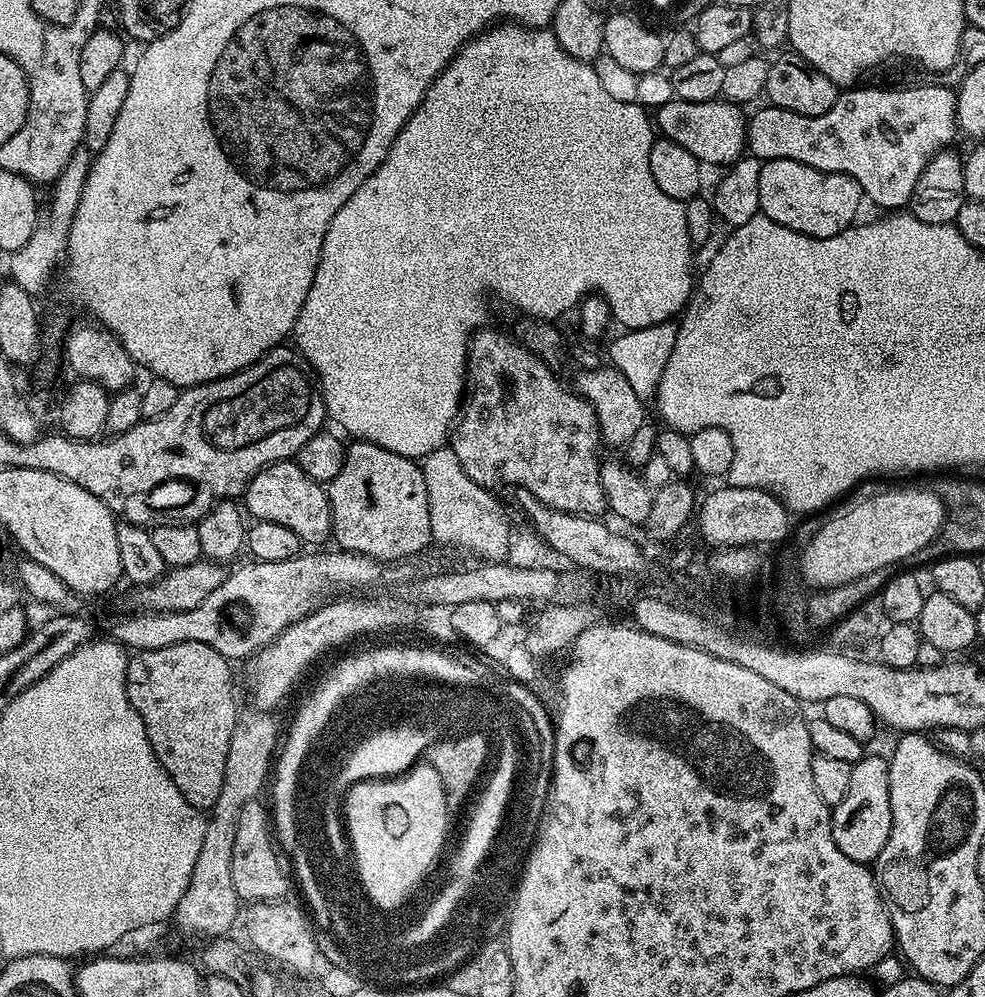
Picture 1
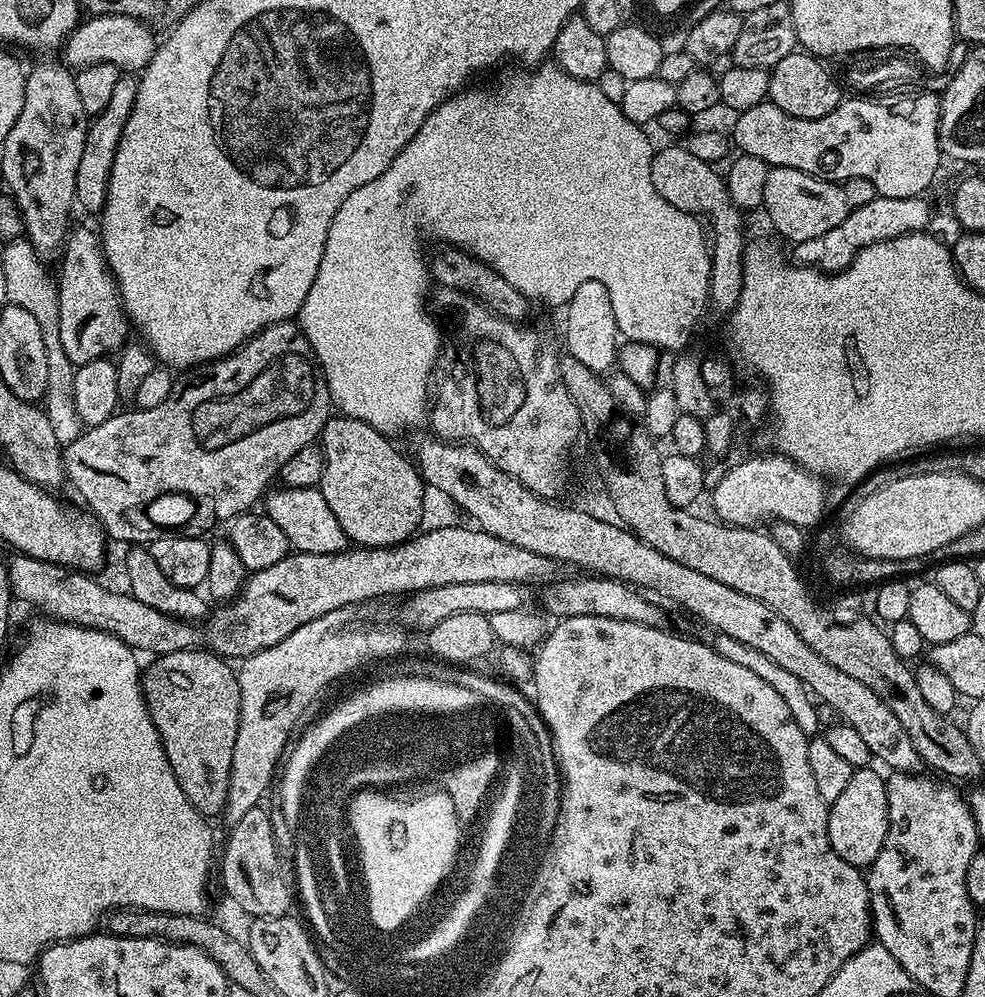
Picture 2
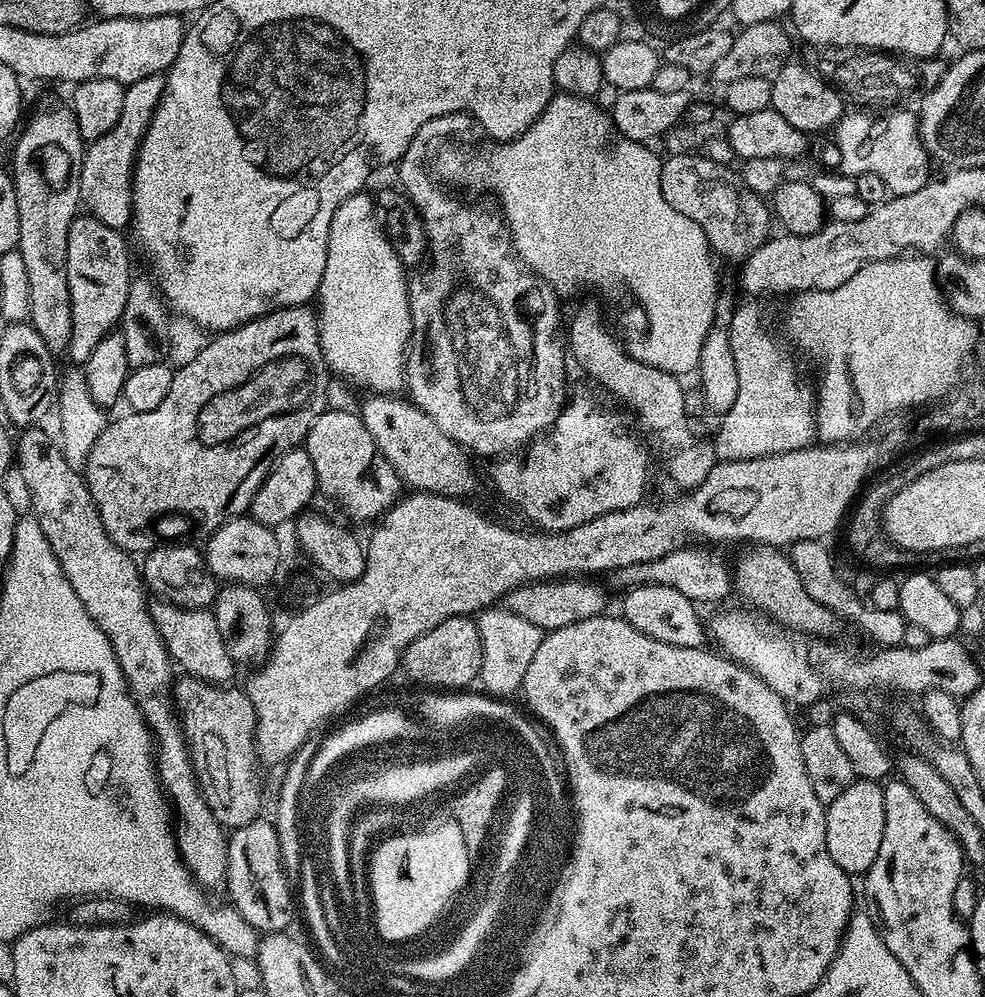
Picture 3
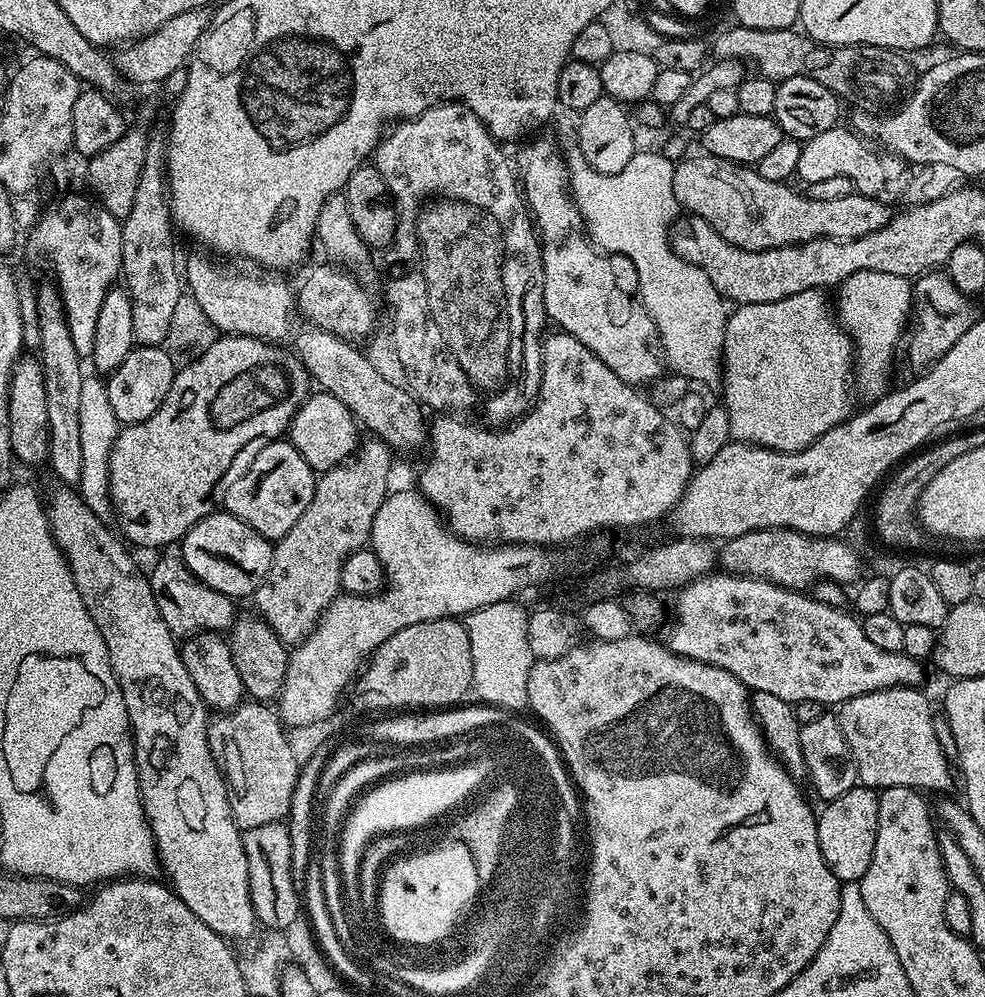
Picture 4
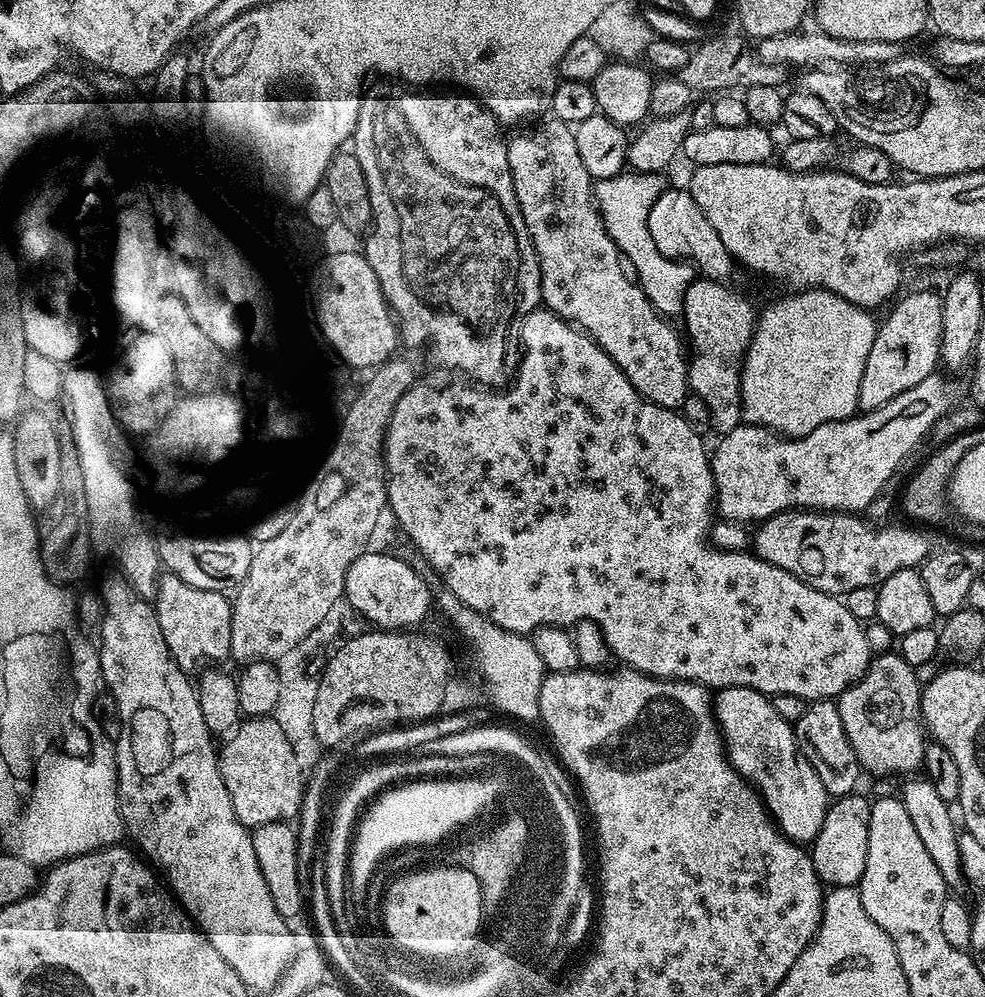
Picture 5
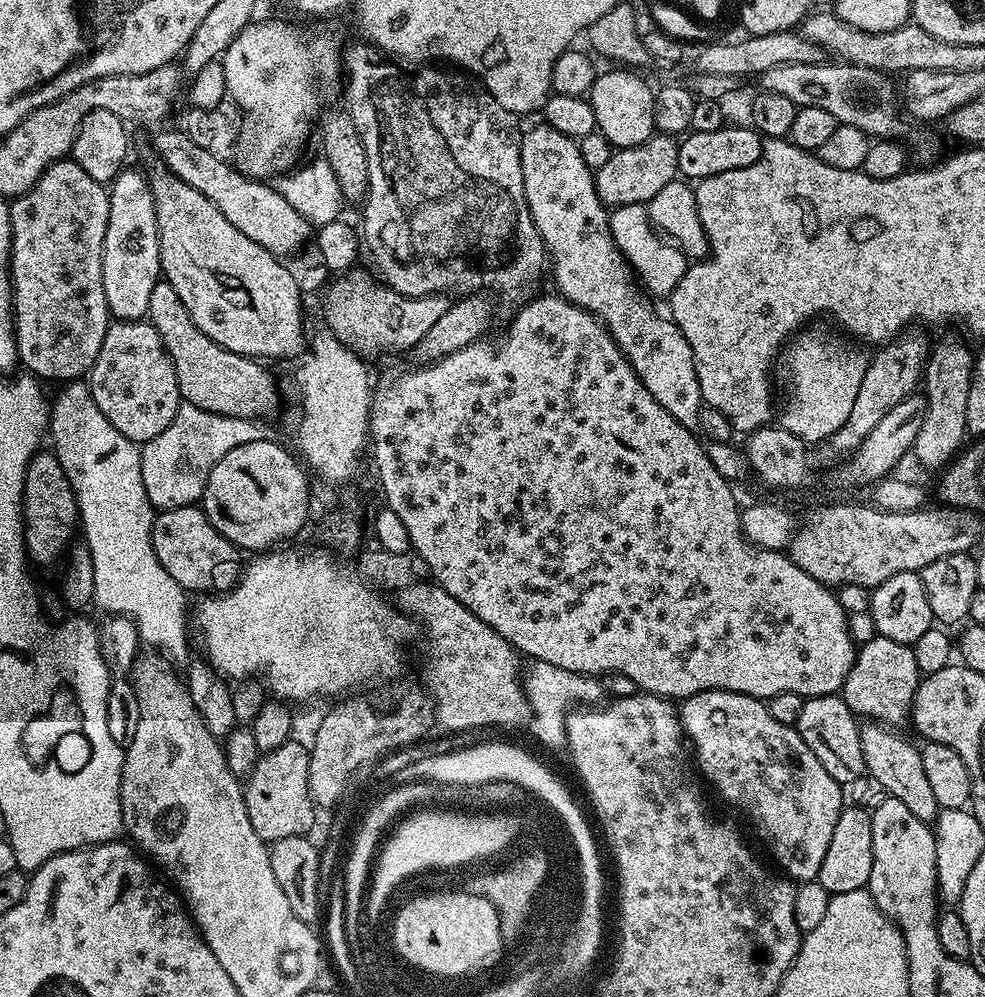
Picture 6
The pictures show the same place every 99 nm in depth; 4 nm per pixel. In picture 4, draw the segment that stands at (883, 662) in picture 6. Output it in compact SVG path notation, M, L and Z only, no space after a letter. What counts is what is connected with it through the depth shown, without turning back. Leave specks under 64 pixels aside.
M883 688L870 694L862 694L858 698L850 698L839 709L842 734L848 743L852 761L856 764L856 779L865 788L883 790L894 786L914 788L921 793L936 792L940 784L948 788L952 784L951 776L954 768L950 765L950 757L944 753L945 745L938 742L938 734L934 734L934 711L928 705L926 697L915 688Z

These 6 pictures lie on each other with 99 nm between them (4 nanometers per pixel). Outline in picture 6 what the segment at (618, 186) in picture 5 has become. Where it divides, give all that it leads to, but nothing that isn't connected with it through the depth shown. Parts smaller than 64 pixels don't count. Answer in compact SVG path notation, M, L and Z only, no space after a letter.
M643 204L613 208L610 212L610 219L614 242L620 247L620 253L624 255L628 267L638 277L639 283L653 297L655 297L654 295L664 296L664 298L671 297L678 282L682 282L682 278L686 274L690 263L688 257L682 254L682 250L670 246L667 240L658 235L648 220L648 210Z

